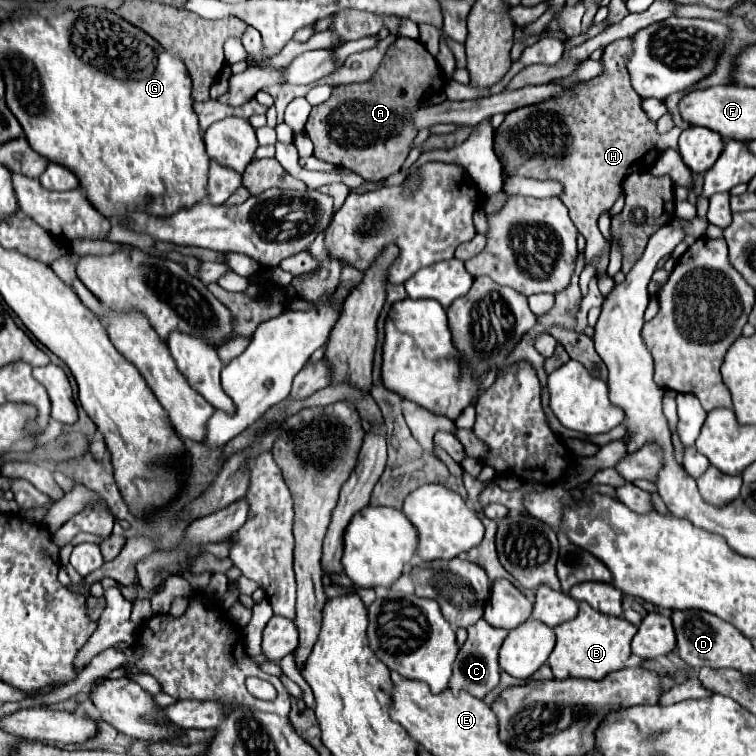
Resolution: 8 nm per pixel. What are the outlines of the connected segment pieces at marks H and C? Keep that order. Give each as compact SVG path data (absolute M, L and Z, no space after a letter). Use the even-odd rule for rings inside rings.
M631 36L611 42L603 54L605 72L601 76L571 88L569 92L565 92L555 100L547 100L535 106L525 106L509 112L505 122L495 132L495 148L503 154L507 176L559 180L565 186L561 194L561 202L567 206L571 220L587 240L587 248L585 248L587 262L591 262L597 254L603 252L597 266L597 274L605 272L609 264L609 244L605 242L605 238L597 228L597 218L605 210L609 210L615 204L615 200L621 196L621 182L625 180L625 176L629 176L631 172L647 172L663 150L667 148L677 150L677 138L681 134L681 128L673 128L667 134L659 134L655 122L649 120L649 116L641 108L641 96L633 90L627 70L627 58L629 52L633 50L631 44L633 44Z
M479 620L477 624L469 626L467 632L469 632L469 636L467 636L465 644L461 646L461 650L457 654L457 660L453 664L453 676L449 680L449 688L453 692L465 690L475 698L485 698L493 688L497 688L499 678L501 678L497 656L499 656L499 648L501 648L503 640L507 636L507 630L493 628L485 620Z

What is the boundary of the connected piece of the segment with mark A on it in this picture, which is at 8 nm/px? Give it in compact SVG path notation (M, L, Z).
M399 36L367 82L337 86L329 100L311 110L305 134L313 142L313 156L349 168L365 180L389 178L401 170L417 136L411 108L431 106L431 98L443 92L445 84L443 70L425 46L419 40Z

